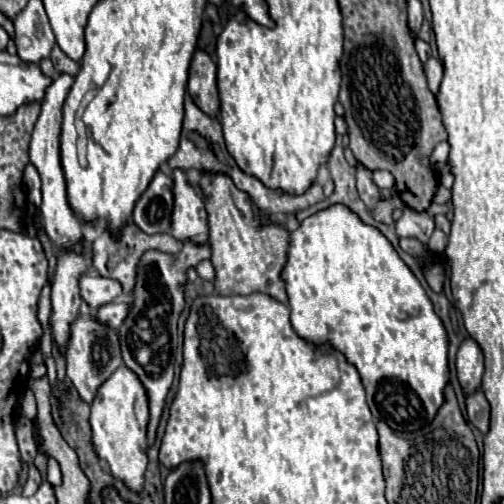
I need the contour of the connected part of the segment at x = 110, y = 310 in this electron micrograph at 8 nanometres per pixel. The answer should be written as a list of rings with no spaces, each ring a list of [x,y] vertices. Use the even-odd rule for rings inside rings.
[[[105,304],[105,306],[101,306],[101,308],[95,310],[93,318],[97,322],[101,322],[101,324],[113,328],[113,330],[117,330],[121,326],[121,322],[125,320],[127,310],[129,310],[127,304]]]

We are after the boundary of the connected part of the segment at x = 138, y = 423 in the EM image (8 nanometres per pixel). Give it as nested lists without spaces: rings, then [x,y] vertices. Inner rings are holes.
[[[117,368],[109,380],[97,390],[91,404],[91,444],[99,460],[109,466],[113,478],[121,480],[131,492],[143,492],[143,474],[147,468],[147,394],[139,378],[127,368]]]

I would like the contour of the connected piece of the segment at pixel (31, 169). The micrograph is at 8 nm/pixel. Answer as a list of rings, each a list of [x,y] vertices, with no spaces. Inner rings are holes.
[[[27,164],[25,174],[23,174],[23,182],[25,182],[25,190],[27,190],[29,200],[35,204],[35,208],[39,208],[41,206],[41,180],[39,180],[39,174],[33,164]]]

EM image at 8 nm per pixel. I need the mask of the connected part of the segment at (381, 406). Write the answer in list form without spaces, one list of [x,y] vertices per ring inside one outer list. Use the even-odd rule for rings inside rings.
[[[341,204],[313,214],[311,218],[303,220],[301,226],[291,234],[289,260],[287,260],[287,266],[283,270],[283,278],[287,282],[287,294],[289,294],[289,306],[291,306],[291,324],[295,328],[295,332],[303,340],[307,340],[315,346],[329,344],[333,350],[341,352],[347,358],[349,364],[353,364],[357,368],[357,372],[363,380],[363,386],[367,390],[369,410],[371,410],[375,420],[383,420],[395,432],[415,432],[415,430],[419,430],[419,428],[433,422],[433,416],[437,416],[441,404],[445,404],[445,388],[449,384],[449,352],[447,352],[449,350],[449,338],[447,338],[447,332],[443,328],[443,322],[433,312],[433,304],[431,304],[427,292],[423,290],[421,282],[407,268],[407,264],[397,256],[393,246],[387,242],[387,238],[377,228],[371,228],[371,226],[363,224],[349,208],[345,208]]]

